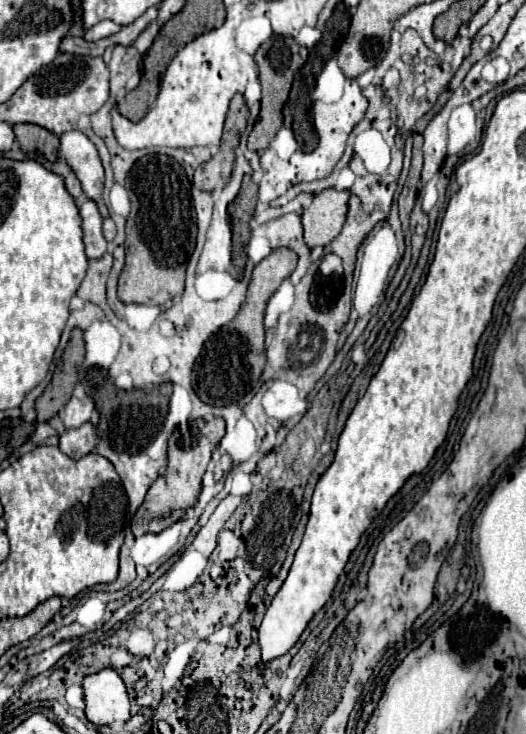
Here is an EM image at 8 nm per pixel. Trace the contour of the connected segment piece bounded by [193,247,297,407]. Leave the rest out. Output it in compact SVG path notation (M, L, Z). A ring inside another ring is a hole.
M281 247L281 249L275 249L271 255L267 255L255 267L249 289L247 289L247 299L245 299L239 315L229 325L221 327L205 343L205 349L195 363L193 389L201 401L205 401L209 405L217 405L217 407L231 405L231 403L237 403L245 393L249 393L257 385L257 381L263 373L263 367L267 363L265 325L263 325L265 307L267 307L269 297L283 283L283 279L287 279L293 273L295 265L297 265L297 253L293 253L293 249ZM261 349L263 349L263 355L261 355Z

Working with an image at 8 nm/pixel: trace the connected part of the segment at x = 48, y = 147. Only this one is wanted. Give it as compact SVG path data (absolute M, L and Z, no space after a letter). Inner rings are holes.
M19 123L13 127L13 131L25 153L41 151L49 161L57 161L59 137L55 133L49 133L47 129L41 129L33 123Z

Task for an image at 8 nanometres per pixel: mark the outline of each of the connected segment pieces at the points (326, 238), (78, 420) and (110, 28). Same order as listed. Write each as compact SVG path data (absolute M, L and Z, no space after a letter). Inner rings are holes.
M325 189L311 205L303 211L303 227L305 227L305 243L313 249L317 245L331 243L345 223L349 203L349 191Z
M71 397L69 403L65 405L65 409L61 411L61 419L67 429L73 429L73 427L79 427L85 421L89 421L93 409L95 409L95 403L91 397L85 397L85 399Z
M101 21L97 25L93 25L91 29L85 31L85 41L99 41L99 39L105 39L105 37L111 37L113 33L117 33L121 27L113 21Z

